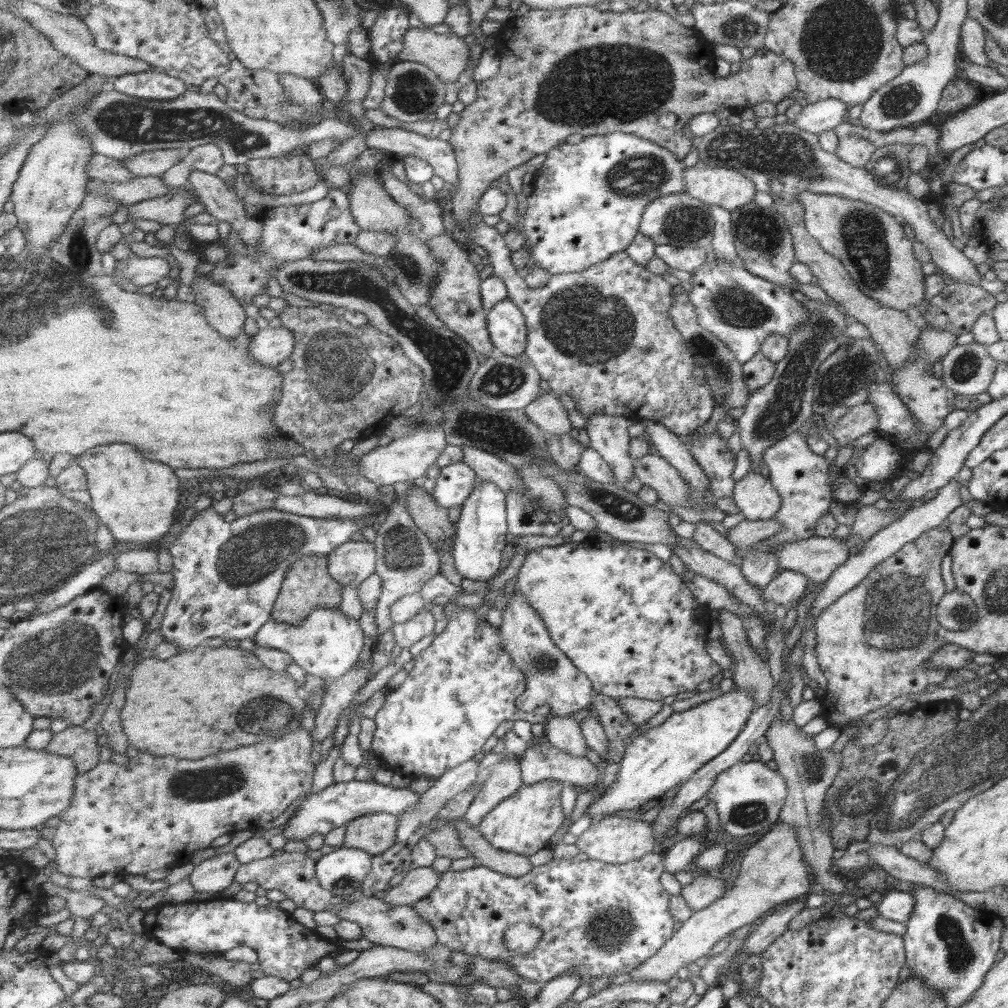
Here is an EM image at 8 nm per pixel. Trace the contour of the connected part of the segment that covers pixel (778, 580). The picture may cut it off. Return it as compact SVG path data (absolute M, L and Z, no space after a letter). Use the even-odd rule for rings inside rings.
M782 569L762 590L761 597L772 610L776 606L796 605L806 592L809 578L800 572Z

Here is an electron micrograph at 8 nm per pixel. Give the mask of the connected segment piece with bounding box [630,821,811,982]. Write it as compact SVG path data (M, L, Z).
M782 821L773 824L771 829L761 834L743 855L732 889L728 889L706 908L695 912L653 959L631 972L632 979L670 982L682 968L687 968L689 964L695 964L696 960L711 955L714 944L727 939L734 930L746 924L759 922L774 909L796 901L802 894L808 894L811 889L802 849L796 830L790 824Z

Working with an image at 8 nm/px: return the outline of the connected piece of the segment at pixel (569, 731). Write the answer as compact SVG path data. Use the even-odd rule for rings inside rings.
M552 716L549 720L548 740L557 748L568 752L574 758L587 758L589 743L582 729L582 724L574 718Z

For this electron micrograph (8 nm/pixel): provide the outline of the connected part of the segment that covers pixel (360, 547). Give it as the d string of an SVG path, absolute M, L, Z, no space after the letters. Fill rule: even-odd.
M350 541L332 552L329 556L329 567L332 576L337 578L344 586L358 589L365 580L368 580L372 574L377 572L377 560L377 546L372 541Z

